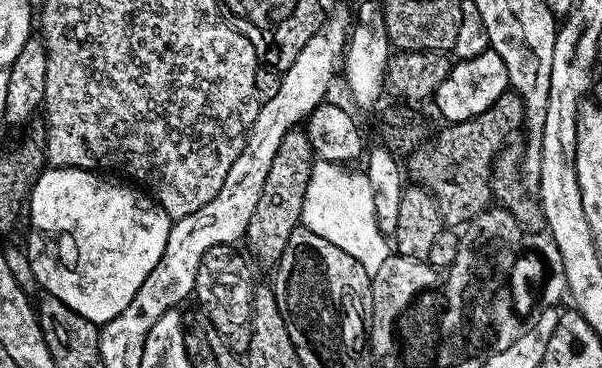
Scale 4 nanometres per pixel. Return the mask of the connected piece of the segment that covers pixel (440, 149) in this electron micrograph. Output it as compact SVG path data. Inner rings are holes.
M505 91L489 110L471 120L447 124L439 137L428 139L416 152L406 157L405 168L414 183L426 188L439 203L444 225L466 226L492 203L492 169L504 145L515 131L524 127L525 106L513 91Z

